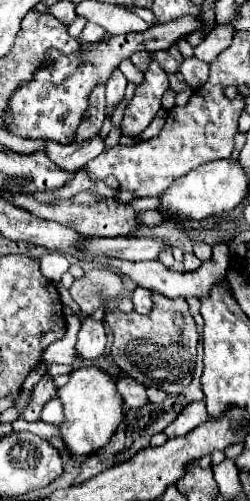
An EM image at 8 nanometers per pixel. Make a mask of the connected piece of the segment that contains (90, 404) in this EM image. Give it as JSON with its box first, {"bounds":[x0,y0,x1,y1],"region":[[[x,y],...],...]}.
{"bounds":[59,365,125,455],"region":[[[85,365],[71,373],[65,387],[59,389],[59,399],[65,407],[65,421],[61,427],[61,437],[73,455],[85,455],[101,449],[117,431],[125,417],[125,401],[115,387],[115,377],[97,365]]]}

